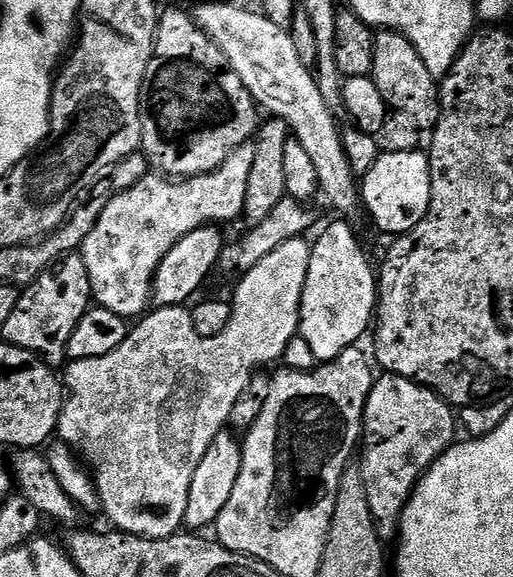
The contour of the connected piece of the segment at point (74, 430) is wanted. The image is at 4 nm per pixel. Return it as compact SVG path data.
M303 236L285 240L285 244L273 248L273 252L269 252L269 256L265 256L265 260L261 260L261 264L249 268L240 277L243 279L240 280L239 287L235 290L229 328L225 328L225 332L212 338L203 338L197 332L191 319L191 310L186 305L161 306L144 313L130 327L126 340L117 344L117 348L113 348L113 352L100 358L81 358L70 363L71 367L67 370L67 378L65 374L66 394L63 410L59 413L57 434L63 442L71 447L72 451L78 452L80 455L83 453L87 457L102 511L107 512L107 518L115 525L112 527L116 531L124 534L136 534L142 538L169 538L183 526L185 504L189 504L189 484L193 484L193 472L197 472L197 464L201 464L201 456L205 456L205 452L209 452L209 444L213 444L215 437L230 423L233 404L237 404L237 396L241 396L245 384L249 384L251 377L260 368L266 367L263 366L266 362L279 362L284 357L286 346L300 333L299 313L303 304L305 282L309 276L312 247L312 243L306 242L307 240Z

